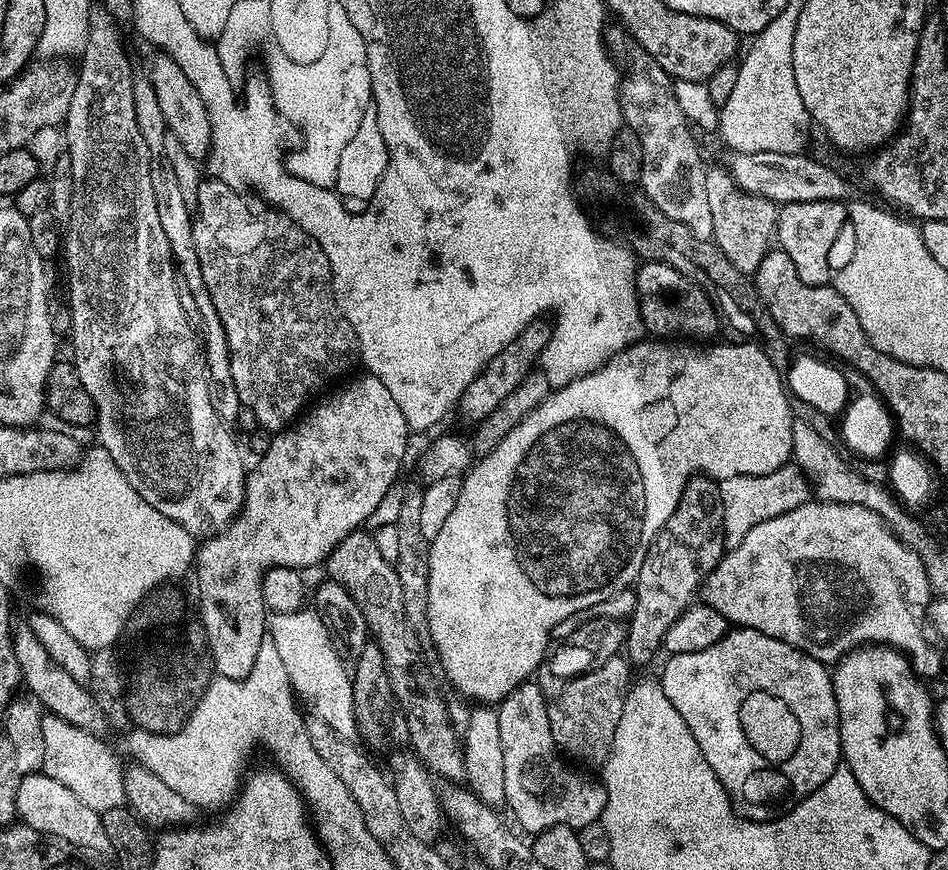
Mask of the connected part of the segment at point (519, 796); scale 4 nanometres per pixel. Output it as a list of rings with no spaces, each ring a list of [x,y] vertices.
[[[525,682],[495,709],[498,735],[502,738],[502,774],[506,777],[504,803],[528,834],[545,832],[550,826],[570,826],[579,830],[582,826],[597,823],[606,806],[603,783],[575,772],[580,770],[558,755],[554,734],[550,734],[549,703],[549,697],[536,682]]]

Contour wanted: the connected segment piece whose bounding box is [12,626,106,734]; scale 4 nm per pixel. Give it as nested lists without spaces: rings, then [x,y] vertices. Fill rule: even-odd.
[[[20,626],[17,632],[15,629],[12,636],[12,649],[18,658],[23,687],[25,689],[28,687],[33,692],[29,693],[41,709],[47,710],[60,720],[70,722],[75,728],[97,734],[103,733],[106,714],[99,708],[93,693],[85,685],[70,678],[70,674],[66,674],[66,670],[62,670],[60,666],[55,664],[50,658],[50,654],[46,654],[46,648],[38,642],[38,638],[34,638],[34,634],[27,626]]]

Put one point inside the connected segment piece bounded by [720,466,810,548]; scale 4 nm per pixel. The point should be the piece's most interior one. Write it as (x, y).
(747, 500)

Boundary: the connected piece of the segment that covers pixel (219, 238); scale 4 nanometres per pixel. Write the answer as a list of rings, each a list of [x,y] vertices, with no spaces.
[[[219,178],[201,179],[194,204],[194,219],[192,233],[194,234],[194,250],[198,252],[198,262],[202,266],[202,278],[206,282],[206,290],[216,307],[218,318],[224,327],[228,339],[230,358],[230,374],[234,374],[234,386],[238,390],[238,398],[243,407],[254,410],[259,427],[273,434],[283,432],[305,411],[304,403],[315,394],[319,388],[324,388],[335,376],[340,376],[355,361],[358,356],[356,335],[350,322],[340,312],[332,291],[332,271],[326,254],[318,246],[318,242],[299,228],[284,212],[273,210],[255,199],[247,200],[245,193],[238,188],[232,188]]]

